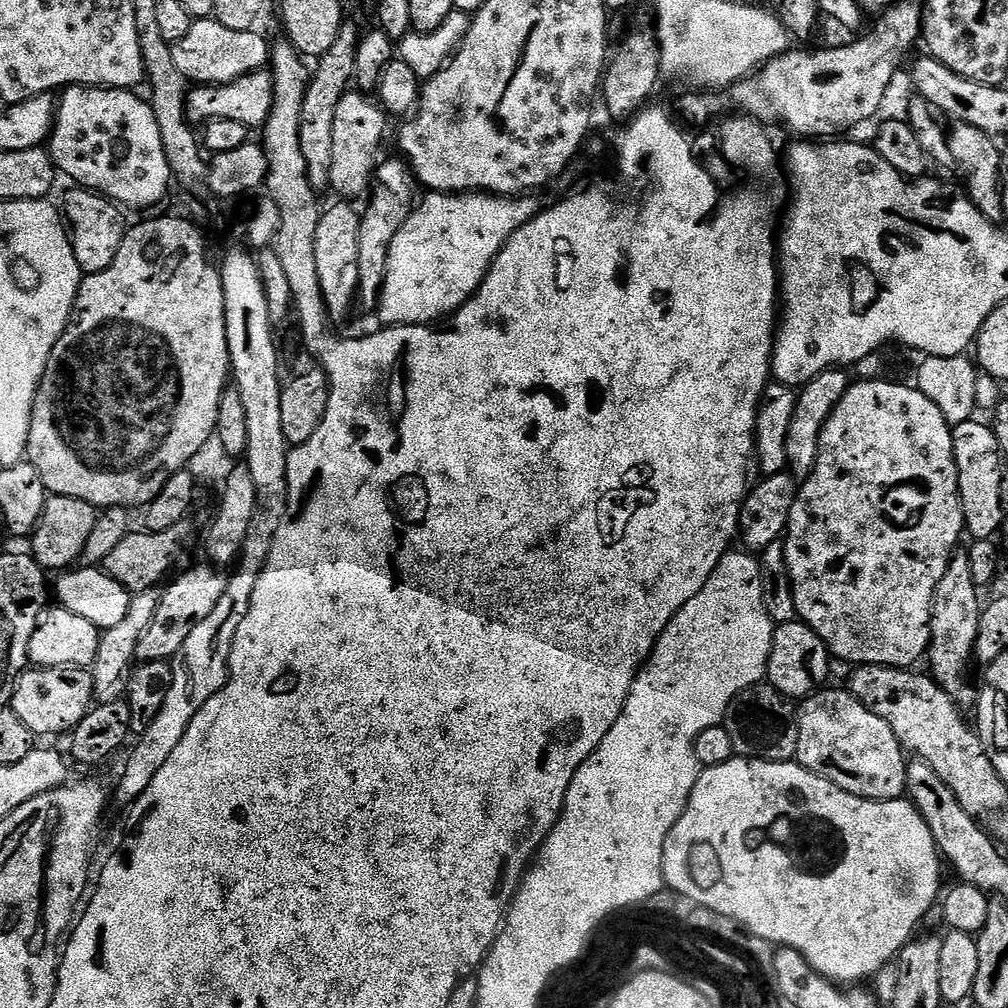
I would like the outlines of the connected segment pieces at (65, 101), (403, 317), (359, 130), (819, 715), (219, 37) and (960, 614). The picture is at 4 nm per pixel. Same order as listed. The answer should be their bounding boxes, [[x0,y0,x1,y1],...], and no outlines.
[[50,84,174,209],[378,191,538,326],[328,90,390,197],[795,687,909,800],[171,18,270,85],[926,555,982,709]]

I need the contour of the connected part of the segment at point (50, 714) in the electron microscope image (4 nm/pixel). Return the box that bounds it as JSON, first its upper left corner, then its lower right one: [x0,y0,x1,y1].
[11,666,94,738]

